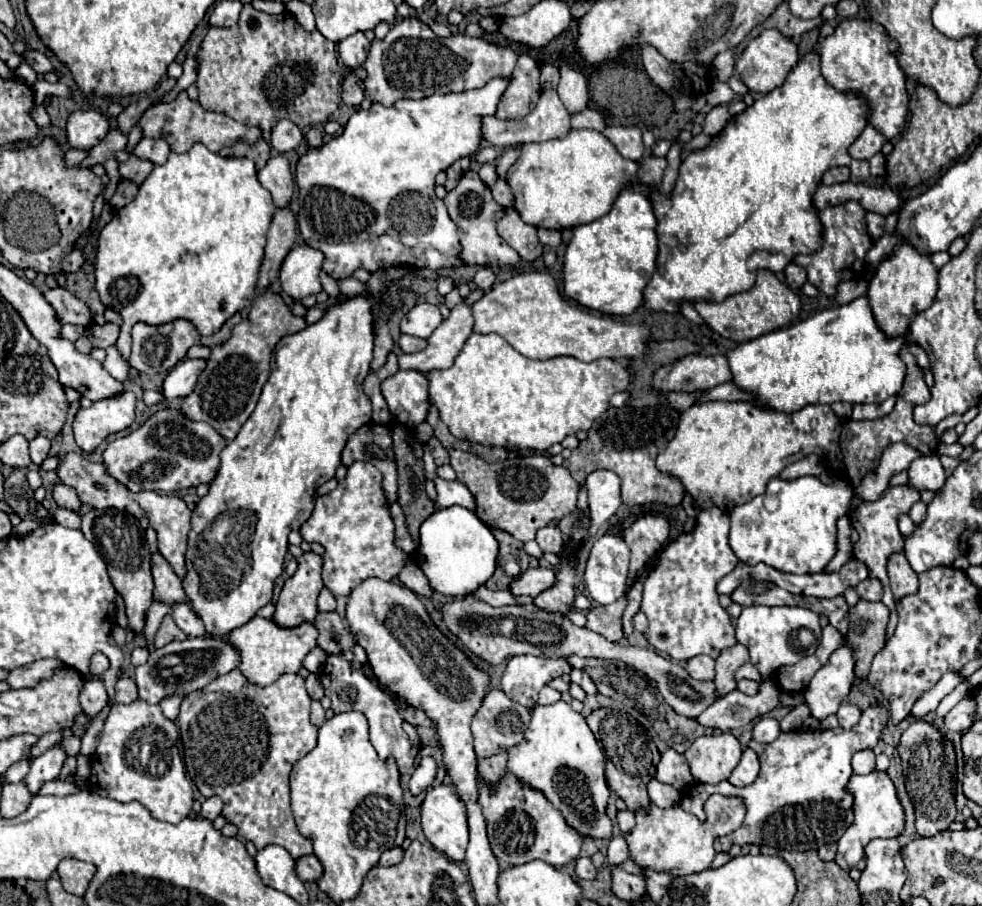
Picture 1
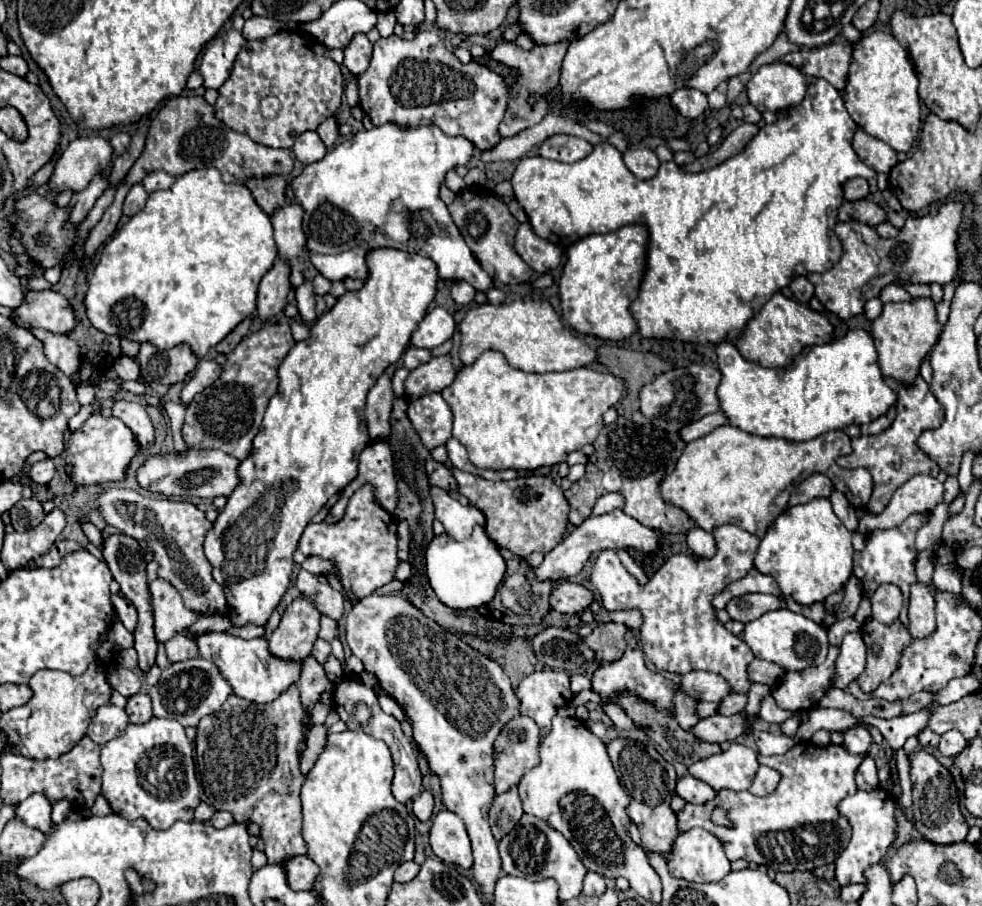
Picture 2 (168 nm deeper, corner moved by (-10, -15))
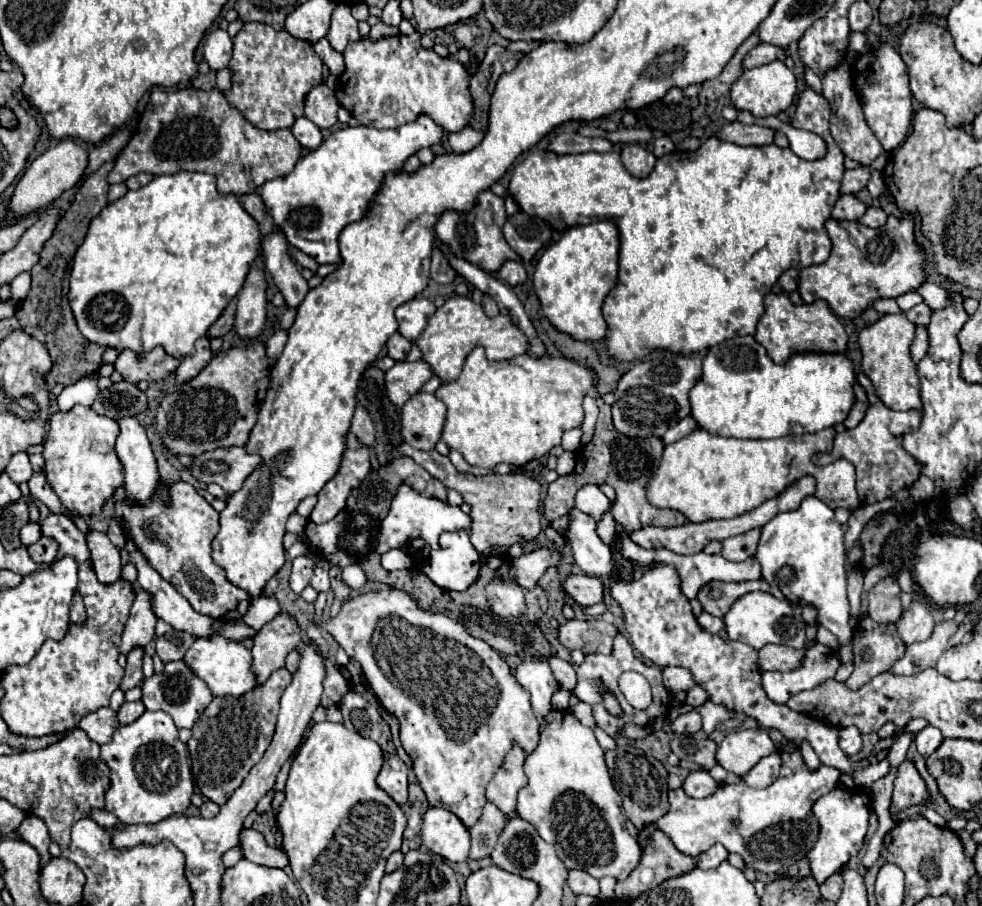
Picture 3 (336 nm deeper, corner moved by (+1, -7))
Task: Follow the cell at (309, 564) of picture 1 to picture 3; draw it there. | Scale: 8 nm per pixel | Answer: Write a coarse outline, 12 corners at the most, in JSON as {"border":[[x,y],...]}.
{"border":[[278,614],[254,638],[256,684],[284,666],[300,628]]}

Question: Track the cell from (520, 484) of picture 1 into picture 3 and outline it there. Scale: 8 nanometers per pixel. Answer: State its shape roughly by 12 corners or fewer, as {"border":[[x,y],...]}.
{"border":[[398,446],[472,512],[480,556],[534,540],[542,486],[524,474],[472,476],[436,450]]}

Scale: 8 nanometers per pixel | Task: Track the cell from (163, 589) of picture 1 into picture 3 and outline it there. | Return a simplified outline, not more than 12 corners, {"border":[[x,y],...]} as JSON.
{"border":[[136,588],[120,652],[144,648],[154,638],[150,594]]}

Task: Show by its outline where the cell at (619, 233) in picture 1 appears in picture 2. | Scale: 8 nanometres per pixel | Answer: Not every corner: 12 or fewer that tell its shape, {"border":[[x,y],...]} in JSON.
{"border":[[627,224],[567,250],[563,318],[583,334],[637,332],[631,304],[649,230]]}

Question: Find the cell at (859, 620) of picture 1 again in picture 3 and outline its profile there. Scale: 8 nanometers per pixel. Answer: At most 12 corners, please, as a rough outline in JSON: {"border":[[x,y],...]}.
{"border":[[862,618],[854,628],[854,672],[858,690],[888,672],[906,646],[894,624]]}

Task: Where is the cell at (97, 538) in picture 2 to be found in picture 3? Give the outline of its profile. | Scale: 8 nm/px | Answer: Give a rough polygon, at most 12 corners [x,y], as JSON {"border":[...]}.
{"border":[[90,530],[98,580],[116,582],[122,570],[116,546],[106,534]]}

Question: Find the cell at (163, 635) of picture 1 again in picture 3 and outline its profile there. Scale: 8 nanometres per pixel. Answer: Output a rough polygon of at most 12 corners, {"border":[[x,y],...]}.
{"border":[[174,630],[156,638],[162,662],[182,660],[192,634]]}

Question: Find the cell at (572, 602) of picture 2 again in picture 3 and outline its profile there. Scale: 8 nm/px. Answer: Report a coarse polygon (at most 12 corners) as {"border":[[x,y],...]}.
{"border":[[588,574],[570,576],[564,590],[580,606],[604,600],[604,584]]}

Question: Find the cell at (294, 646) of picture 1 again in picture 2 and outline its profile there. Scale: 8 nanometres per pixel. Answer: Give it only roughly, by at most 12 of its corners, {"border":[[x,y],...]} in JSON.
{"border":[[207,632],[199,654],[219,666],[233,694],[273,702],[301,676],[265,638]]}

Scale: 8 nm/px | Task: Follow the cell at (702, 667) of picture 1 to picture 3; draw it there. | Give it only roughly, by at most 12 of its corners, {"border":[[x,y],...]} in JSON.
{"border":[[678,666],[662,668],[662,682],[668,690],[690,690],[692,674]]}

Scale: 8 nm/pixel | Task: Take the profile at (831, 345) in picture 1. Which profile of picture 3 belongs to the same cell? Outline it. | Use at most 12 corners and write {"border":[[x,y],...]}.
{"border":[[754,336],[708,350],[698,428],[780,438],[844,422],[846,354],[774,364]]}

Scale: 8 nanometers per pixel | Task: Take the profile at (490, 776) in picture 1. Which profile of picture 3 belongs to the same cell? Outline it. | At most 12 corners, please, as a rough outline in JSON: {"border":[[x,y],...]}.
{"border":[[486,804],[470,828],[470,860],[490,856],[504,828],[504,814]]}

